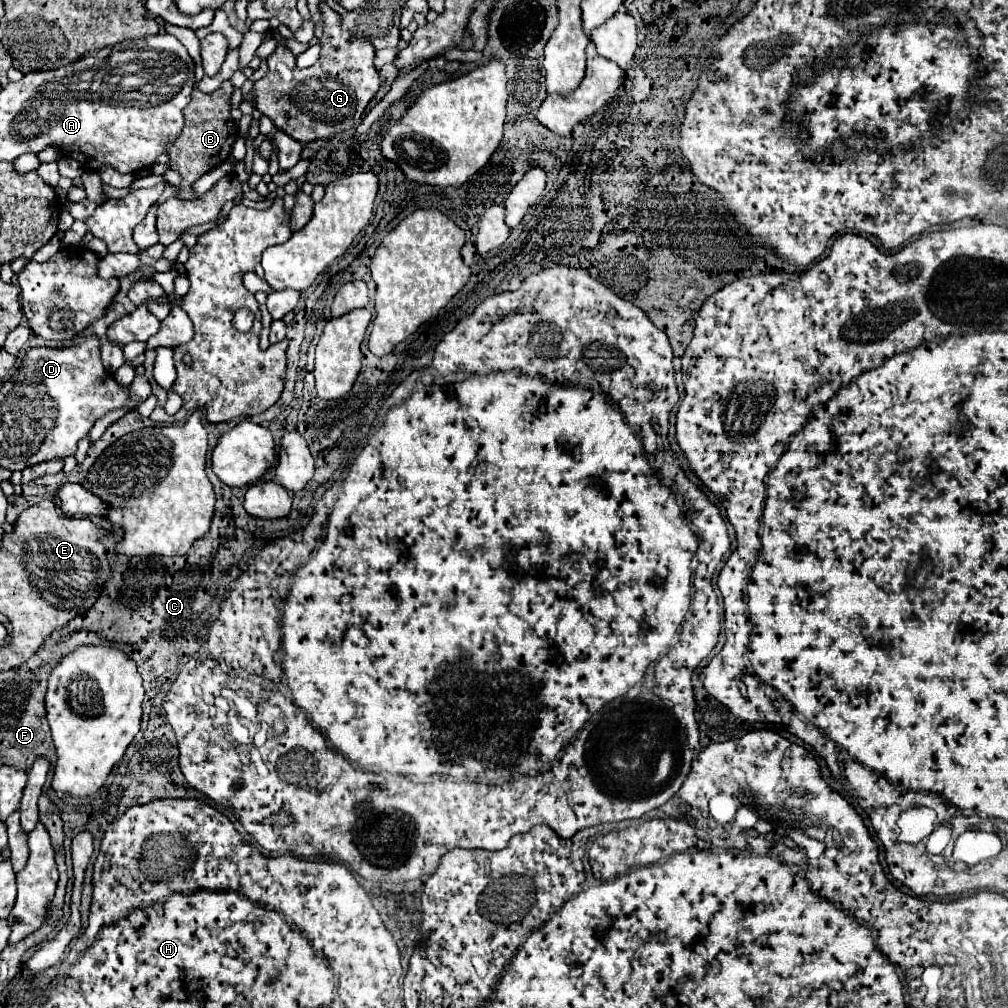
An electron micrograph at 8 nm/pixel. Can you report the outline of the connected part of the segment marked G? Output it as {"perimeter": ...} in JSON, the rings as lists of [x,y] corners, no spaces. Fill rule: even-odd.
{"perimeter":[[[322,4],[320,8],[324,12],[324,36],[320,40],[322,46],[320,60],[310,68],[296,68],[295,55],[286,46],[278,44],[276,50],[268,56],[268,68],[270,68],[268,74],[262,80],[254,82],[252,88],[256,108],[268,118],[272,118],[274,124],[280,126],[280,130],[284,130],[288,136],[292,136],[302,144],[310,144],[322,138],[332,138],[358,126],[362,122],[366,106],[376,96],[382,82],[374,66],[374,46],[366,40],[354,38],[348,30],[340,28],[340,16],[328,4]]]}

